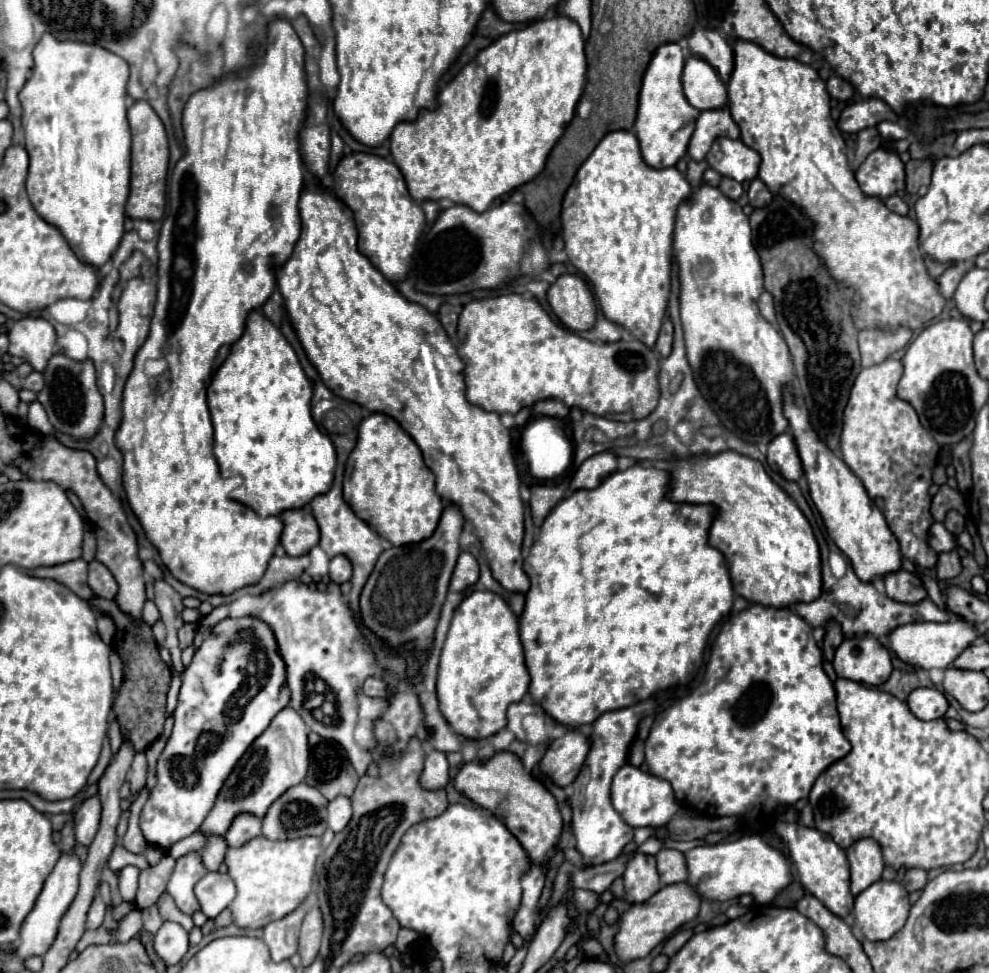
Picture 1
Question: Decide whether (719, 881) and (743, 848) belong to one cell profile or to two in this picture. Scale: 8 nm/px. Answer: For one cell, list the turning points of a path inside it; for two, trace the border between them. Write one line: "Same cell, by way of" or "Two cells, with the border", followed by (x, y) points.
Same cell, by way of (727, 863)

